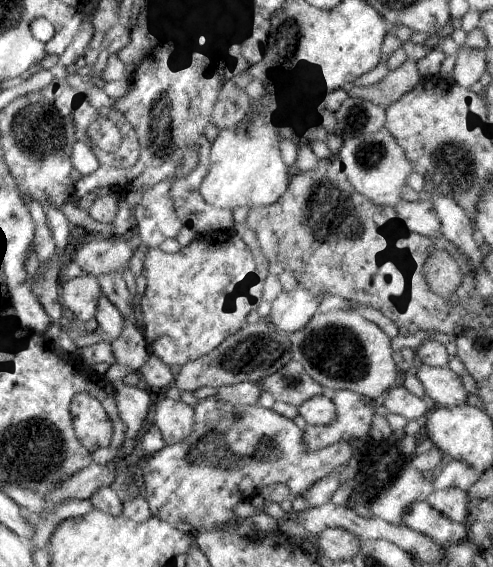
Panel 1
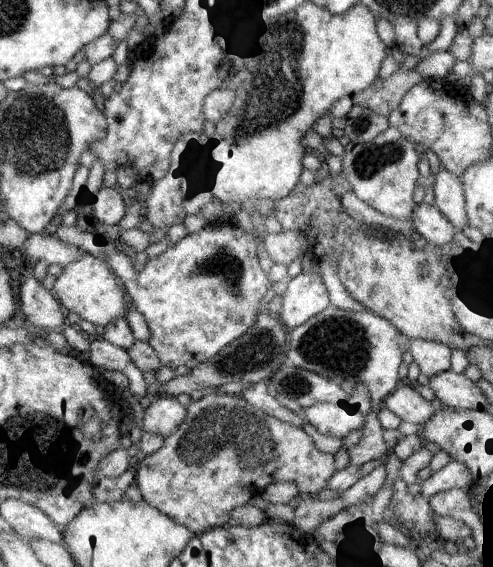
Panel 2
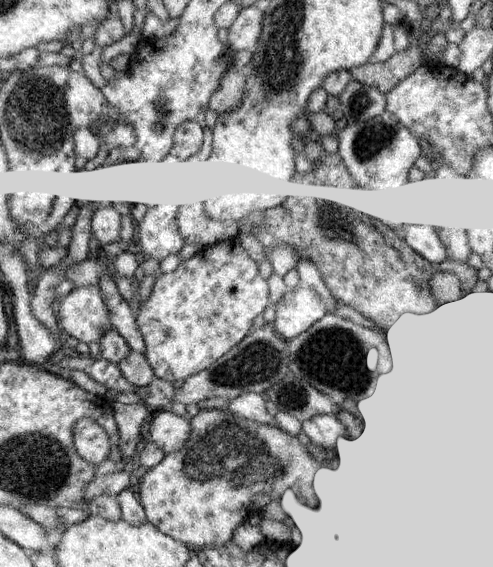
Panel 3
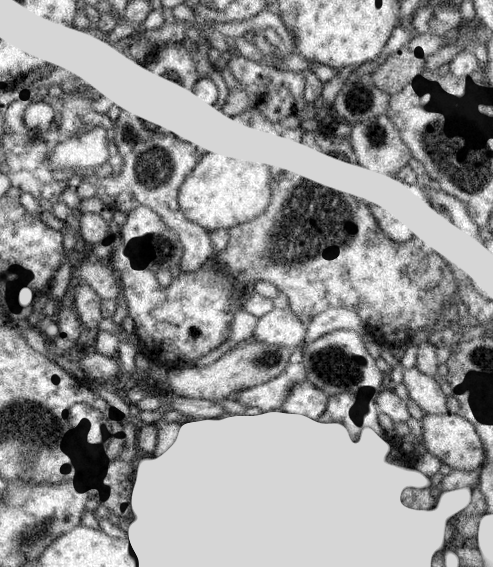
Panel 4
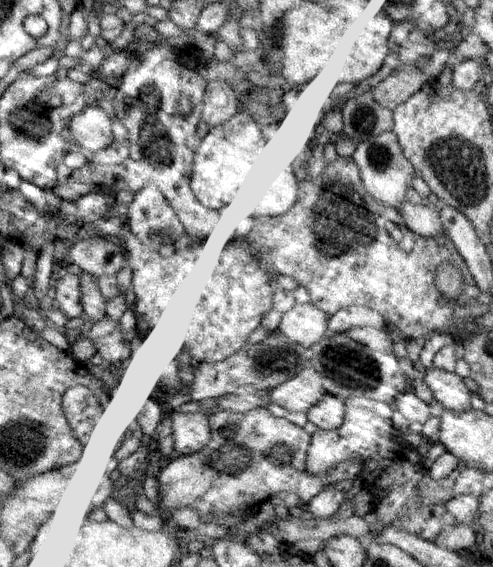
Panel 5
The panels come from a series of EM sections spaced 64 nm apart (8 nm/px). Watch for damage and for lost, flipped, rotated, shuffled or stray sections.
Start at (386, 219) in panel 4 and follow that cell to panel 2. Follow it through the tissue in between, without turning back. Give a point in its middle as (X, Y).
(427, 220)

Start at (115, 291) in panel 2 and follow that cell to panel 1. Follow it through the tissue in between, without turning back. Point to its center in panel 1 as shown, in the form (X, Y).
(81, 295)

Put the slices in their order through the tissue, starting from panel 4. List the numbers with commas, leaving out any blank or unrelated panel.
4, 5, 1, 3, 2

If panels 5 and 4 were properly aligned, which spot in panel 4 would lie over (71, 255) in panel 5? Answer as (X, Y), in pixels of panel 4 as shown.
(74, 273)

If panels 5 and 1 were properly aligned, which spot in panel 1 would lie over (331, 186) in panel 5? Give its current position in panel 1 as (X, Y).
(316, 177)

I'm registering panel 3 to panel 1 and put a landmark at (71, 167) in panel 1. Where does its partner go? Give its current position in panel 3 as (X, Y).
(71, 154)

